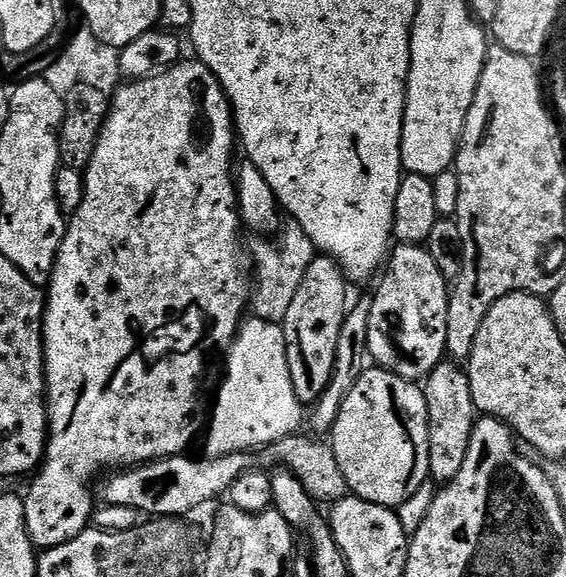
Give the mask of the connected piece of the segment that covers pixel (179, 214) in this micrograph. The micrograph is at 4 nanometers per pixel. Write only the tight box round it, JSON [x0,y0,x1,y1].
[24,61,248,549]

